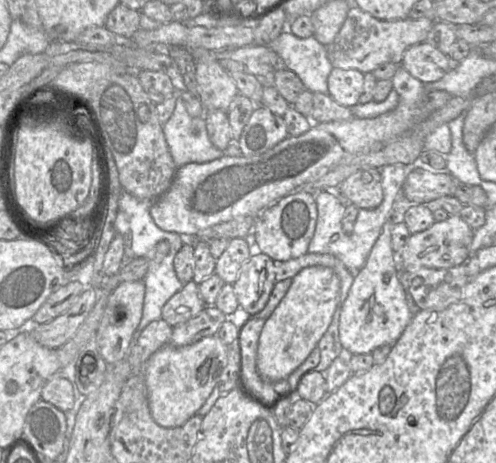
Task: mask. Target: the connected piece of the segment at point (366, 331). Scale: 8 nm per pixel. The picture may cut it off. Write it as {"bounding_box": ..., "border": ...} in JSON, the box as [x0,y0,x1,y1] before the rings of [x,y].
{"bounding_box":[339,219,413,354],"border":[[[390,219],[384,223],[366,263],[355,273],[344,302],[340,315],[339,339],[349,354],[372,354],[380,346],[393,346],[413,318],[398,277],[398,254],[393,251],[391,244],[393,226]]]}

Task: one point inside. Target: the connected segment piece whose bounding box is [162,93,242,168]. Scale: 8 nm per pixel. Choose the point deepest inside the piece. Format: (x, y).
(187, 139)

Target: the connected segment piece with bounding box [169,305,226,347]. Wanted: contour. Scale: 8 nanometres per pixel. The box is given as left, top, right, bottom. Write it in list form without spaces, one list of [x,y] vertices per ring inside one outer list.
[[[206,305],[195,317],[173,327],[169,344],[182,347],[213,336],[225,320],[226,315],[215,305]]]

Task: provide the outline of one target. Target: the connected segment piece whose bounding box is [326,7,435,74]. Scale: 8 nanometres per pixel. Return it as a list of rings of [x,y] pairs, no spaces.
[[[351,7],[347,18],[332,43],[326,46],[327,57],[334,68],[373,72],[384,63],[400,65],[405,51],[426,41],[435,21],[429,18],[380,20],[359,7]]]

